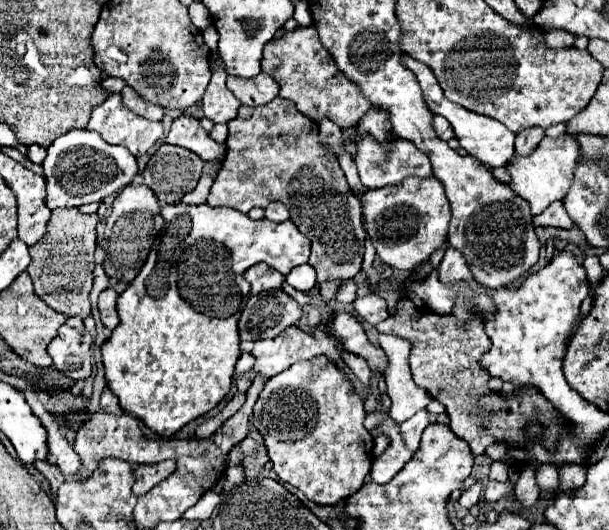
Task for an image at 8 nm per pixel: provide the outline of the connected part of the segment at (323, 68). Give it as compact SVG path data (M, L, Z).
M315 26L297 28L293 32L285 32L279 40L271 40L263 52L263 72L273 76L281 86L279 94L293 100L297 110L313 122L329 118L343 130L349 130L371 108L371 102L361 94L361 90L351 84L339 68L335 68L335 62L323 48Z

